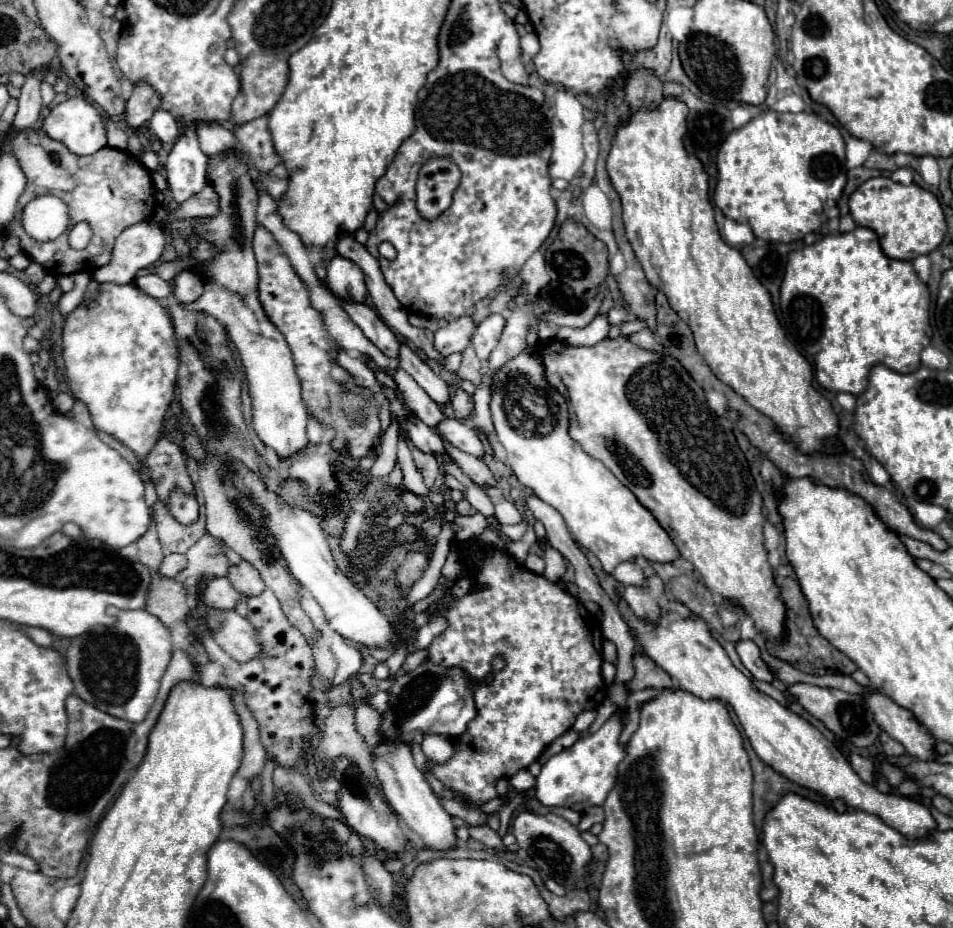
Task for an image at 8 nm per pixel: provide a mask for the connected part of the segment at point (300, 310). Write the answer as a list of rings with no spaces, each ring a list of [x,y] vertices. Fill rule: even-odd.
[[[257,227],[253,241],[259,263],[259,301],[269,321],[285,335],[293,351],[295,369],[303,385],[303,401],[309,415],[335,431],[335,437],[331,439],[333,451],[347,453],[355,459],[369,455],[371,449],[375,451],[377,443],[381,441],[381,423],[373,393],[357,387],[353,377],[337,363],[339,347],[335,341],[331,341],[321,311],[311,307],[309,289],[305,289],[305,283],[297,277],[295,269],[289,265],[289,259],[285,253],[281,253],[277,241],[273,241],[273,235],[267,229]]]

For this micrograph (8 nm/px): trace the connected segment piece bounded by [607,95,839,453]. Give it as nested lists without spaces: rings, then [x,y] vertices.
[[[663,97],[663,101],[659,103],[659,107],[655,109],[647,109],[647,107],[641,107],[633,113],[629,113],[623,121],[617,123],[617,133],[615,133],[615,139],[613,139],[613,145],[611,145],[611,151],[609,151],[609,157],[607,157],[607,171],[609,171],[609,177],[611,177],[611,183],[615,187],[615,191],[619,193],[619,199],[621,199],[621,207],[623,207],[623,223],[625,223],[625,233],[627,233],[627,239],[639,259],[639,263],[643,265],[643,271],[645,271],[645,277],[649,279],[651,285],[655,285],[659,291],[663,291],[669,299],[669,305],[675,313],[679,313],[679,317],[691,327],[693,331],[693,337],[695,337],[695,343],[697,343],[697,349],[699,353],[703,355],[703,359],[707,361],[707,365],[711,367],[711,371],[717,375],[717,379],[725,385],[729,385],[737,395],[741,395],[745,401],[749,401],[749,405],[753,405],[757,411],[761,411],[763,415],[771,417],[773,423],[783,431],[787,433],[803,453],[813,453],[813,451],[819,451],[821,449],[821,443],[825,441],[825,437],[837,437],[837,429],[839,429],[839,421],[837,421],[837,415],[833,413],[831,409],[831,403],[819,393],[815,391],[813,387],[813,367],[809,365],[809,361],[795,349],[795,345],[787,339],[783,327],[779,325],[779,319],[775,315],[775,307],[773,307],[773,301],[771,301],[771,295],[769,291],[759,283],[759,279],[753,275],[751,267],[747,265],[745,257],[735,249],[735,247],[729,247],[727,243],[723,243],[721,235],[719,235],[719,229],[717,229],[717,223],[715,223],[715,215],[713,215],[713,207],[709,203],[709,175],[703,171],[703,165],[701,161],[691,155],[687,149],[685,149],[685,133],[687,133],[687,105],[683,101],[679,101],[677,97]]]

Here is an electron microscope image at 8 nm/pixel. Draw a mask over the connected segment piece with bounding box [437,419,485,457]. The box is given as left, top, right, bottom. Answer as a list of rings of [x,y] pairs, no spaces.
[[[445,419],[441,423],[441,429],[437,429],[449,443],[453,443],[457,449],[471,453],[475,457],[483,457],[485,449],[483,449],[483,441],[479,437],[477,431],[469,429],[465,423],[457,421],[457,419]]]

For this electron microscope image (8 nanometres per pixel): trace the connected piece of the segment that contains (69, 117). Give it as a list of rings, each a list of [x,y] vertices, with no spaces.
[[[73,97],[73,99],[67,99],[67,101],[55,105],[43,121],[43,131],[51,139],[61,141],[75,155],[91,155],[91,153],[97,153],[99,149],[103,149],[107,145],[103,117],[95,109],[95,105],[83,97]]]

